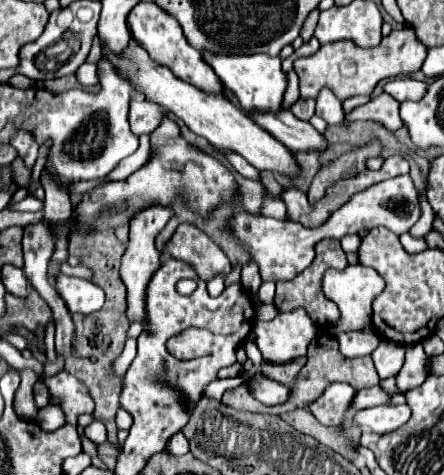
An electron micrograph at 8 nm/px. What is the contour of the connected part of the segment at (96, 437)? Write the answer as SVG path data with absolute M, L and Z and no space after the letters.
M94 420L88 428L84 428L84 434L86 434L92 442L96 442L96 444L106 442L106 428L104 428L104 424L98 422L98 420Z

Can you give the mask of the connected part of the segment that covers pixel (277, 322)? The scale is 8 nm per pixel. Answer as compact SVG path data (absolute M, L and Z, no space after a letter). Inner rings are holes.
M305 310L280 312L272 322L256 320L253 331L264 360L274 364L304 356L308 344L317 337L317 326Z

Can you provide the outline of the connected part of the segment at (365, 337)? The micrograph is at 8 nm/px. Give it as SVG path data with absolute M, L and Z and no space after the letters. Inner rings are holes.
M338 332L338 350L344 358L356 358L372 354L372 350L380 344L380 338L374 332Z

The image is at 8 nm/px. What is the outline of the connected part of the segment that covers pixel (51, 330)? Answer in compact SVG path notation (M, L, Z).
M50 322L46 328L44 347L46 352L46 357L48 361L54 362L56 360L56 350L55 350L55 324Z

